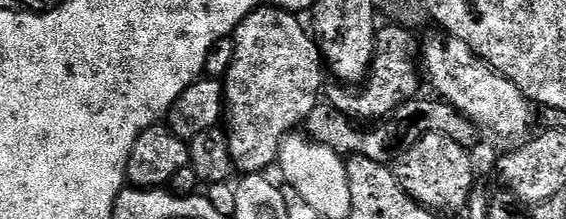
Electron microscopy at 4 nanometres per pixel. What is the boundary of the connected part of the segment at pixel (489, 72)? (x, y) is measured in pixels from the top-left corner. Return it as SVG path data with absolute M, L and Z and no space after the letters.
M447 33L437 34L428 36L426 43L424 39L420 47L420 67L434 86L433 94L445 99L479 128L487 127L502 139L521 140L529 136L530 122L535 121L536 111L526 94L493 65L485 63L464 41Z

